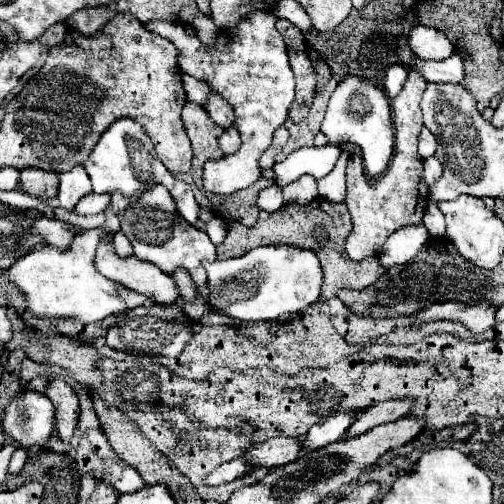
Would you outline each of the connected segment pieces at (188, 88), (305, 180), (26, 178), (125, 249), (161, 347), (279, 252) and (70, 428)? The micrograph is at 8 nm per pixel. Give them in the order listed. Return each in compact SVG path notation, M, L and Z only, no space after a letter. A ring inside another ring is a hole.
M184 75L182 83L184 83L184 91L186 91L188 101L202 105L208 99L210 87L206 87L206 83L200 83L198 79L190 79L190 75Z
M302 175L300 179L296 179L284 187L284 203L306 205L316 197L318 197L318 187L310 175Z
M26 167L20 171L20 189L30 197L54 199L58 191L58 173L44 171L38 167Z
M118 231L114 235L113 245L116 253L118 253L120 257L128 257L134 253L134 251L132 251L130 241L126 239L126 235L124 235L122 231Z
M172 303L168 307L150 305L150 307L136 307L116 317L114 325L108 329L106 343L112 349L132 353L132 355L166 355L166 357L178 357L184 347L188 345L192 333L190 331L176 331L176 323L184 321L182 307L178 303Z
M288 245L256 247L234 259L208 261L208 303L232 319L246 323L282 321L320 301L322 269L314 251Z
M54 375L52 381L48 383L46 397L52 401L56 409L56 431L62 437L62 441L68 441L78 423L78 413L80 413L78 395L62 377Z

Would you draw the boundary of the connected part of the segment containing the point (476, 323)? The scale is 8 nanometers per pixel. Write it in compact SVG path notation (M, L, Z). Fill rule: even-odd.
M446 301L446 303L430 305L430 307L422 309L420 313L416 313L416 325L430 321L430 319L458 319L470 331L482 333L496 323L494 321L496 311L498 311L498 307L494 307L488 301L478 301L474 305L466 305L462 301Z

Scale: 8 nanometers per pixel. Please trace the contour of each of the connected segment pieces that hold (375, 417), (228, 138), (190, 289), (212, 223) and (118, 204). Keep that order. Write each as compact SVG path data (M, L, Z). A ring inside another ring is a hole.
M390 399L384 403L372 405L366 411L358 413L358 419L356 419L354 427L350 427L350 431L346 431L346 437L358 437L376 425L384 425L384 423L402 419L410 413L412 405L414 405L412 399Z
M232 125L232 127L228 127L224 133L222 133L222 137L220 137L220 149L224 151L224 155L230 155L230 153L236 153L238 149L240 149L240 133L238 133L238 129Z
M174 271L174 273L170 273L170 277L174 279L174 283L176 283L176 287L178 287L178 293L186 299L186 301L190 301L190 299L194 299L196 297L196 285L194 285L194 281L192 281L192 277L186 273L186 271Z
M215 216L212 217L210 221L204 223L204 231L208 233L208 237L212 239L214 245L220 244L224 240L226 234L226 228L219 222L221 222L221 220Z
M114 191L112 193L112 211L118 215L118 213L122 213L128 205L130 205L130 197L126 197L126 195L122 195L120 191Z

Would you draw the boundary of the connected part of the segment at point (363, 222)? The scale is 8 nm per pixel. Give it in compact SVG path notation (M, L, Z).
M410 67L408 79L402 91L392 99L392 117L394 117L394 129L396 129L394 155L392 155L392 161L388 163L388 169L378 179L370 179L364 173L363 160L360 155L350 155L348 159L346 205L352 215L354 229L346 241L346 253L354 261L362 261L366 257L378 255L384 241L396 229L422 223L424 209L428 205L428 185L422 179L422 157L418 155L416 147L418 147L418 135L422 129L420 99L422 99L426 85L428 81L420 75L420 71Z

